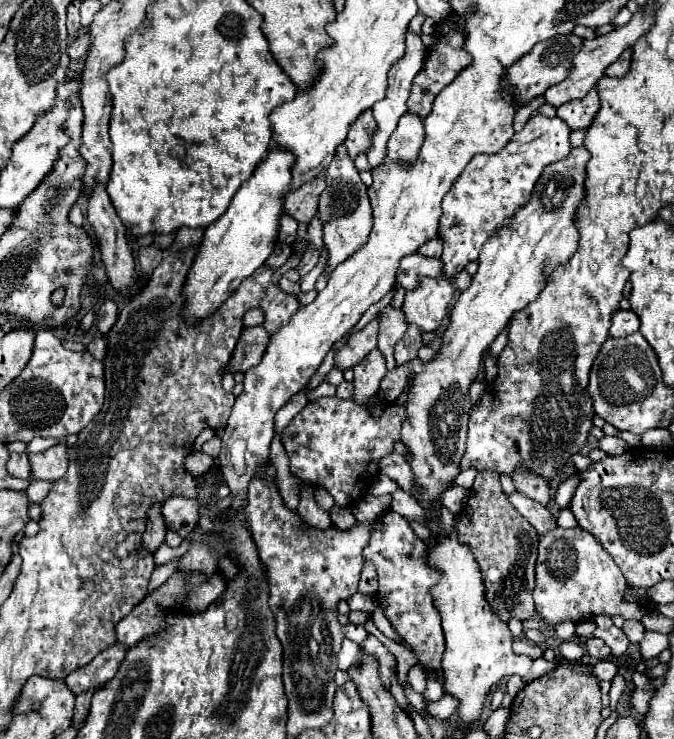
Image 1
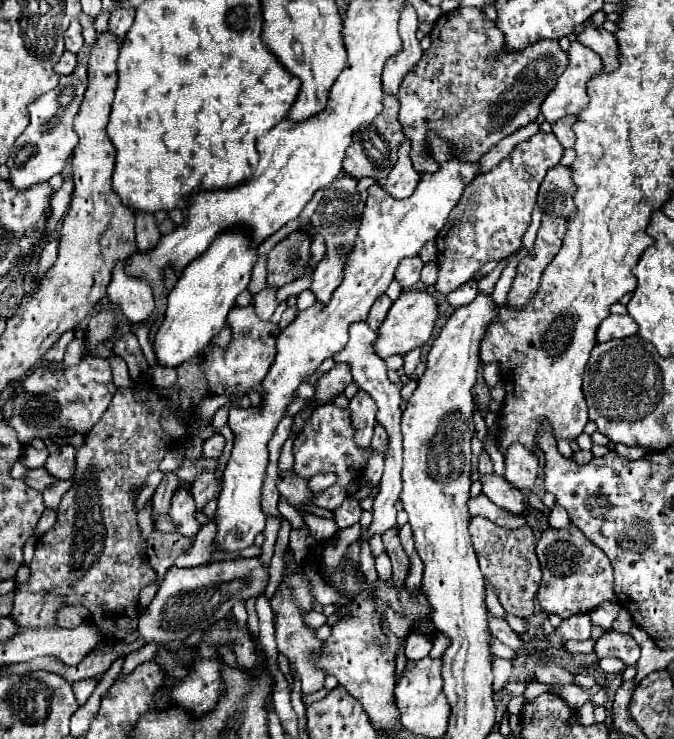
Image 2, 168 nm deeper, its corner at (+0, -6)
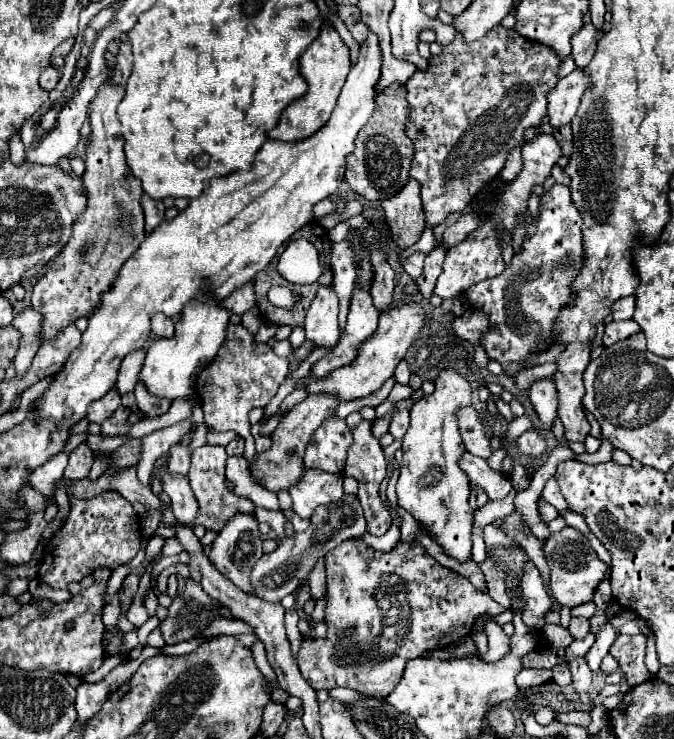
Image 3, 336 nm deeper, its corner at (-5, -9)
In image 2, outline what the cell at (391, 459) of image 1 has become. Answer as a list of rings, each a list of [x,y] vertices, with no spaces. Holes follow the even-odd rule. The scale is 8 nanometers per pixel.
[[[376,423],[374,437],[372,437],[372,449],[376,449],[380,455],[384,455],[386,453],[386,445],[388,445],[388,433],[386,433],[386,429],[382,429],[382,425]]]

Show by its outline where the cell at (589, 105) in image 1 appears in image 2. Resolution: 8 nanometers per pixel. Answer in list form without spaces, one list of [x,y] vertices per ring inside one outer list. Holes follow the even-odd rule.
[[[564,117],[552,125],[552,133],[558,137],[562,147],[566,147],[566,149],[574,147],[574,141],[576,141],[576,137],[572,133],[574,123],[576,123],[576,117]]]

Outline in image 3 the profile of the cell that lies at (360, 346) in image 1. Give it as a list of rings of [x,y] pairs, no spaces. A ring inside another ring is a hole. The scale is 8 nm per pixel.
[[[311,394],[303,402],[299,402],[293,410],[289,410],[281,418],[279,426],[275,428],[275,432],[271,436],[271,448],[265,452],[257,452],[257,456],[249,462],[253,482],[271,492],[291,488],[303,474],[305,446],[309,444],[313,432],[323,424],[323,420],[327,420],[327,416],[331,416],[335,412],[335,408],[337,408],[337,398],[333,398],[329,394]]]

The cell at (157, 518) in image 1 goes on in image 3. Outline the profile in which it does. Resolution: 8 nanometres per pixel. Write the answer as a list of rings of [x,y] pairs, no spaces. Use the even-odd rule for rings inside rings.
[[[173,444],[169,448],[169,460],[167,460],[167,468],[171,474],[187,474],[189,472],[189,464],[191,464],[191,448],[187,444]]]

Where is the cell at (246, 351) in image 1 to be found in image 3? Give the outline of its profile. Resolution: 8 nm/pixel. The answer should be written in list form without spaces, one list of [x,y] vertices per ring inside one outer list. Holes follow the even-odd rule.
[[[229,324],[223,346],[219,348],[211,364],[199,374],[195,384],[195,394],[201,398],[205,424],[209,426],[209,430],[215,432],[233,430],[239,436],[243,436],[245,440],[243,456],[251,462],[256,456],[256,450],[247,414],[253,408],[265,408],[277,394],[287,374],[289,374],[287,358],[275,356],[271,346],[267,344],[255,344],[253,334],[247,332],[243,326]]]

